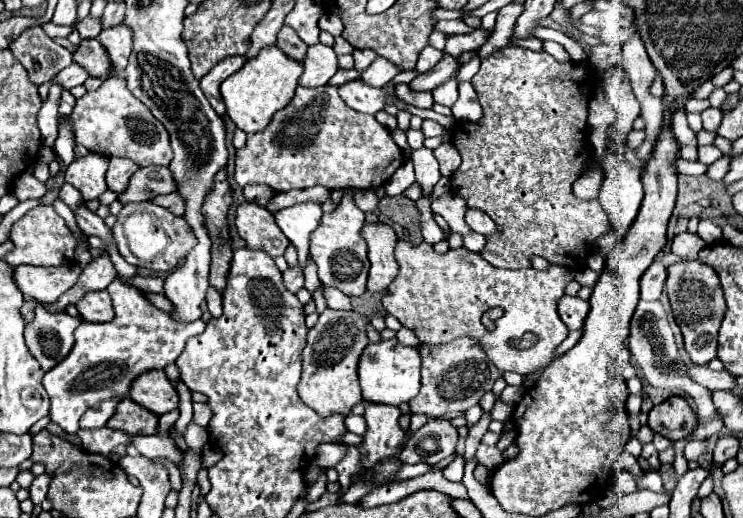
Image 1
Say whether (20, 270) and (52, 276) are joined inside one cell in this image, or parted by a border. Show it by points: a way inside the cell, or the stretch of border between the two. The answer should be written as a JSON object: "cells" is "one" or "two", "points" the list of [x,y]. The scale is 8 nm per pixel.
{"cells":"one","points":[[33,272],[52,277]]}

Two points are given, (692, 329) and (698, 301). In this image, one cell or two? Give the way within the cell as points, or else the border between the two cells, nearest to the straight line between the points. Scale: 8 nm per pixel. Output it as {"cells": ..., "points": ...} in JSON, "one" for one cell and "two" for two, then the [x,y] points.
{"cells":"one","points":[[697,315]]}

